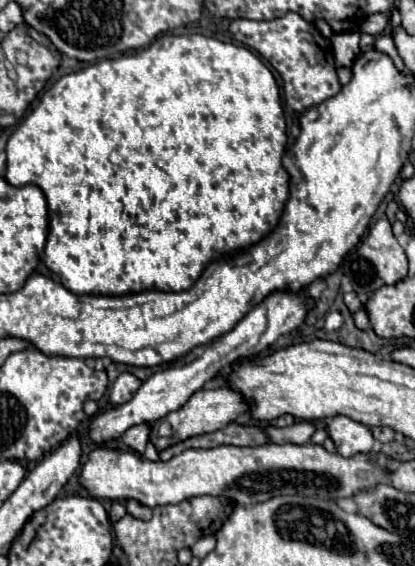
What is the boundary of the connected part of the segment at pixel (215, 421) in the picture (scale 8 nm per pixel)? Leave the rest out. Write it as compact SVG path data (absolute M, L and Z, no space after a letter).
M205 388L205 390L199 390L195 392L179 410L175 412L169 412L163 420L171 426L171 434L165 438L159 438L159 426L161 422L155 422L151 424L151 432L149 432L149 442L155 444L155 448L161 452L163 448L171 446L171 444L177 444L177 442L183 442L191 436L199 436L199 434L209 434L209 432L215 432L215 430L221 430L225 428L229 422L237 420L243 412L247 412L247 402L241 398L241 394L237 394L235 390L229 390L229 388Z

